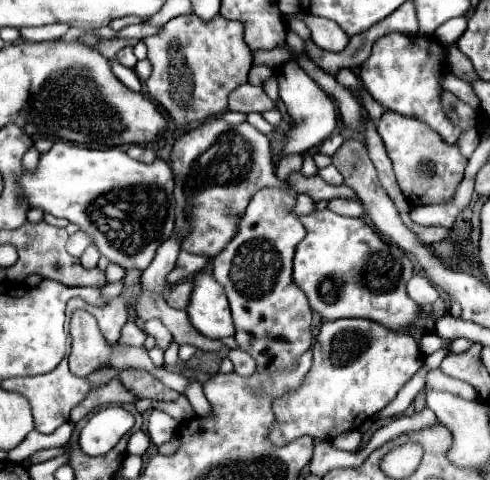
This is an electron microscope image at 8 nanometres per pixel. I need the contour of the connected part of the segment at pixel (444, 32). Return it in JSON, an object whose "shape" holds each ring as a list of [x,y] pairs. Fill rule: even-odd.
{"shape":[[[463,16],[459,18],[451,18],[449,22],[441,24],[437,30],[435,30],[435,36],[443,42],[443,44],[455,44],[459,40],[459,36],[465,32],[467,28],[467,20]]]}

